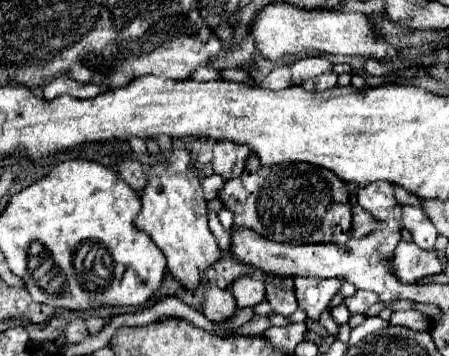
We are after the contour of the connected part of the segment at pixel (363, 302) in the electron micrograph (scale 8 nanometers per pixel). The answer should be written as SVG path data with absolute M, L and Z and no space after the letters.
M356 290L354 296L344 298L344 306L348 308L350 314L366 314L366 310L376 302L380 302L380 298L374 292L362 292L362 290Z

